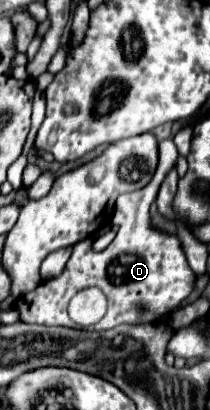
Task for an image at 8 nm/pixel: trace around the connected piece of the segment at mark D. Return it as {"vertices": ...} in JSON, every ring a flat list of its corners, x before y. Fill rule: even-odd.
{"vertices":[[160,140,160,160,156,166,156,176,152,176,152,180,144,188,120,194,116,200,114,213,112,212,110,217,110,222,116,223,119,227,114,242,102,252,92,252,92,240,82,240,74,246,74,252,60,276,40,282,36,290,18,300,20,310,28,310,28,304,32,304,32,322,46,322,46,326,78,328,78,324,70,320,66,306,78,290,90,286,100,288,106,294,110,306,106,316,98,324,94,324,92,330,110,330,118,324,154,322,160,316,166,316,178,308,178,304,190,294,194,286,194,272,186,262,178,238,174,234,156,230,148,214,150,204,156,200,158,188,168,170,176,164,176,158,178,150,174,140]]}

